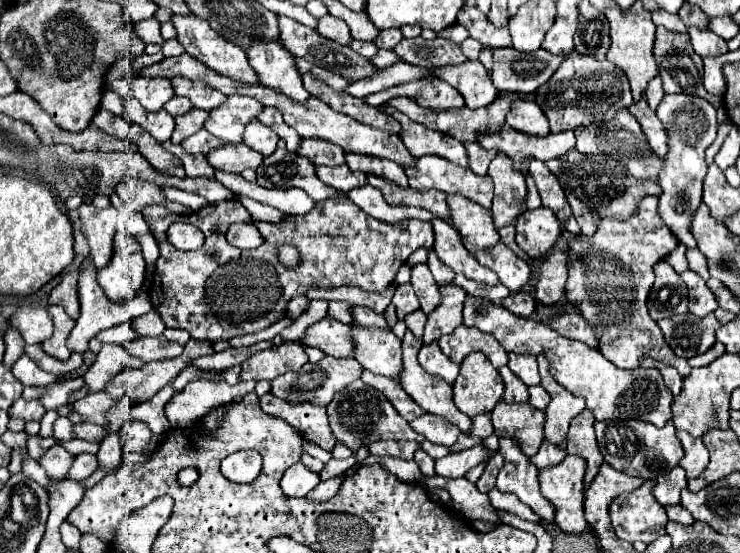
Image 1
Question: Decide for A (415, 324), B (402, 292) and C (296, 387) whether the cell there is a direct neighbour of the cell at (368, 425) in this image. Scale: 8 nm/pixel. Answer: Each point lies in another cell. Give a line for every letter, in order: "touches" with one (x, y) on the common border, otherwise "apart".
A: apart
B: apart
C: touches (335, 396)

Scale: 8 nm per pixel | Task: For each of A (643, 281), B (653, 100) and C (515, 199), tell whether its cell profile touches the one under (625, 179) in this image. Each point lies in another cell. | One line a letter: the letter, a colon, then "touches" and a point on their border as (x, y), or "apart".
A: touches (618, 219)
B: apart
C: apart

